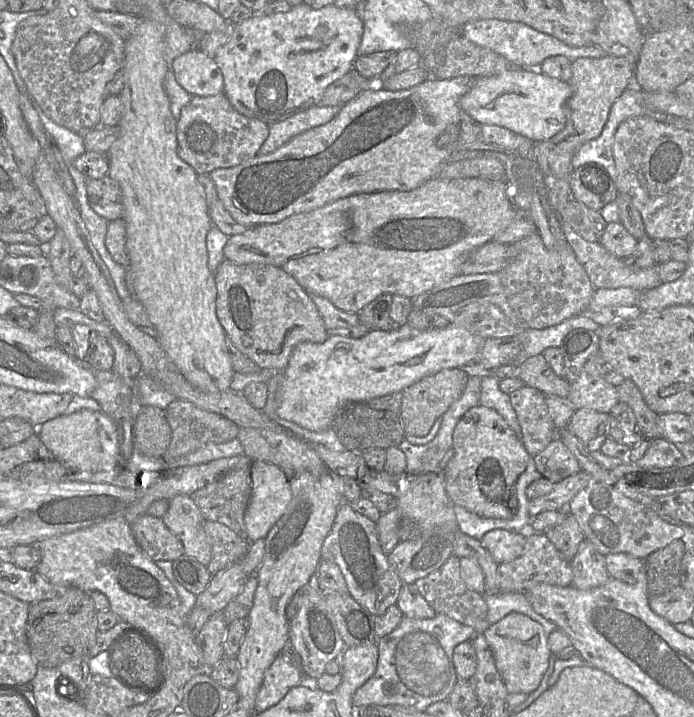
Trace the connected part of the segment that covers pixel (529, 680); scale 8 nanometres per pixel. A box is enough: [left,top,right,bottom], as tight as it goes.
[484,612,552,694]

